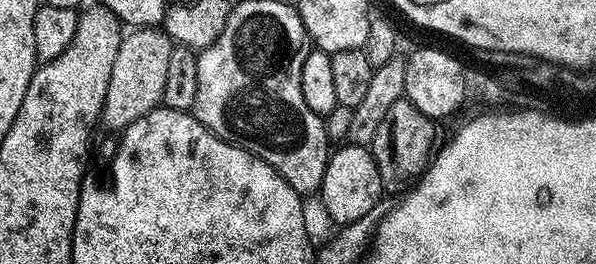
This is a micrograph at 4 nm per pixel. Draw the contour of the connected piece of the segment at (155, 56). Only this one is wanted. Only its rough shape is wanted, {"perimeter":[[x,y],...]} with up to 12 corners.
{"perimeter":[[160,28],[120,40],[100,122],[122,132],[164,101],[173,43]]}

